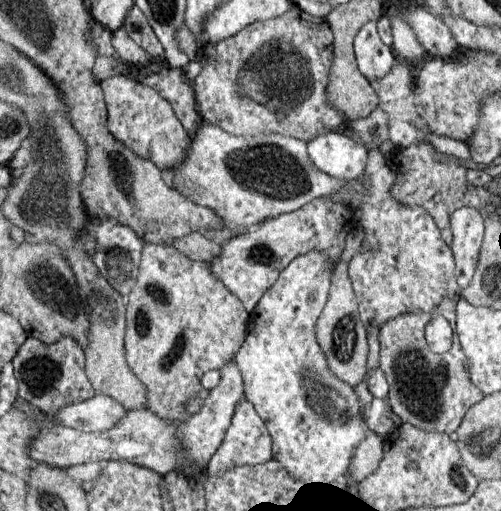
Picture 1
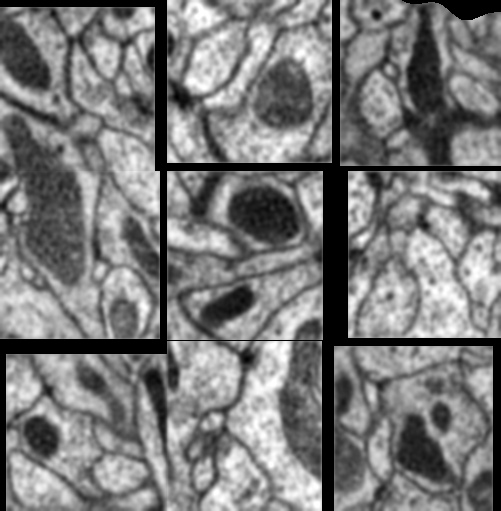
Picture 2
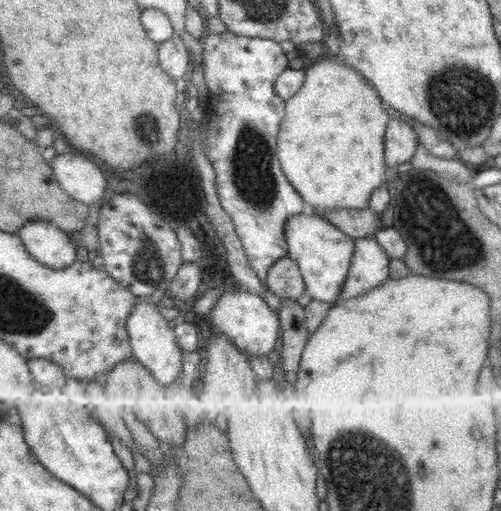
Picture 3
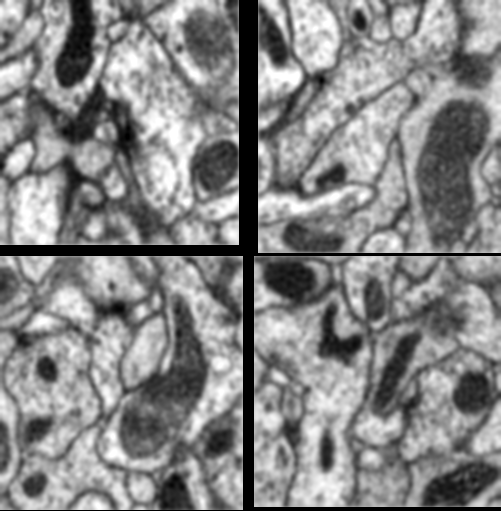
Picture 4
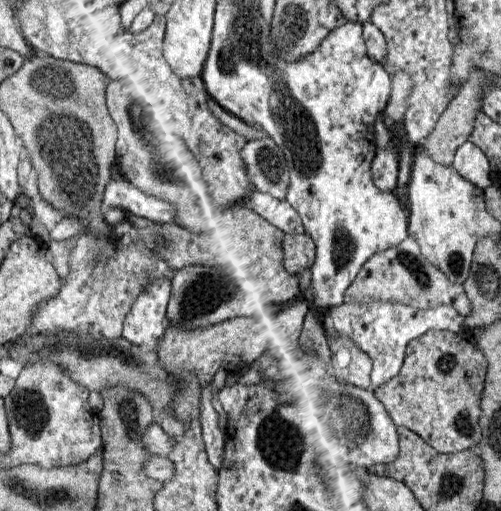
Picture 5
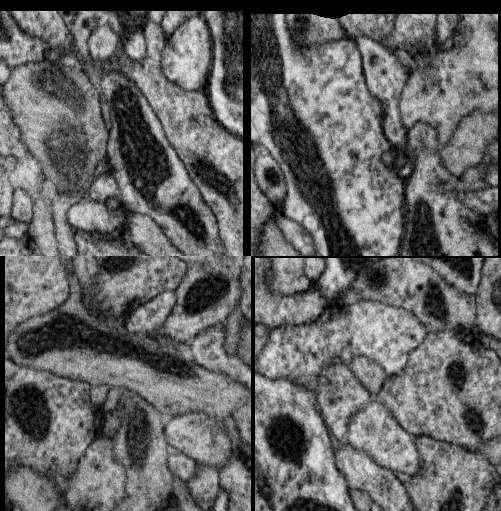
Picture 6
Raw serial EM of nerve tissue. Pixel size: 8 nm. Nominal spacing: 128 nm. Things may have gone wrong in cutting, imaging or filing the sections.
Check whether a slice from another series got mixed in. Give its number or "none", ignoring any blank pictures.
3

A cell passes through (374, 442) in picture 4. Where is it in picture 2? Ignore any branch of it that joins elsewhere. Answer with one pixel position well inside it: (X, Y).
(117, 473)

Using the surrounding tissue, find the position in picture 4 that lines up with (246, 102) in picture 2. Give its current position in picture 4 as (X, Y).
(272, 75)

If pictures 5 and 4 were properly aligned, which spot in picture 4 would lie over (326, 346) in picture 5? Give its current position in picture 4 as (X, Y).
(163, 350)

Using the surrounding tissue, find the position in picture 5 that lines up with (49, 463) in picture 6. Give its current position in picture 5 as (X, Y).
(47, 469)

